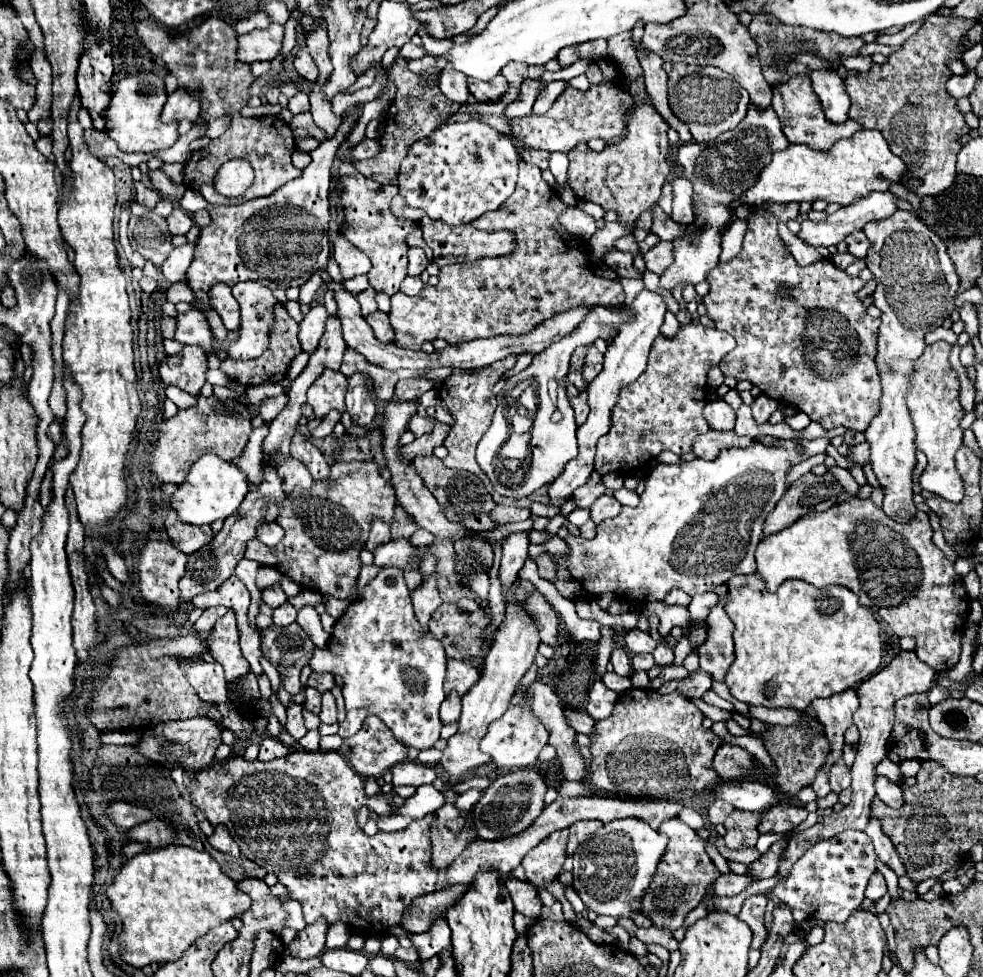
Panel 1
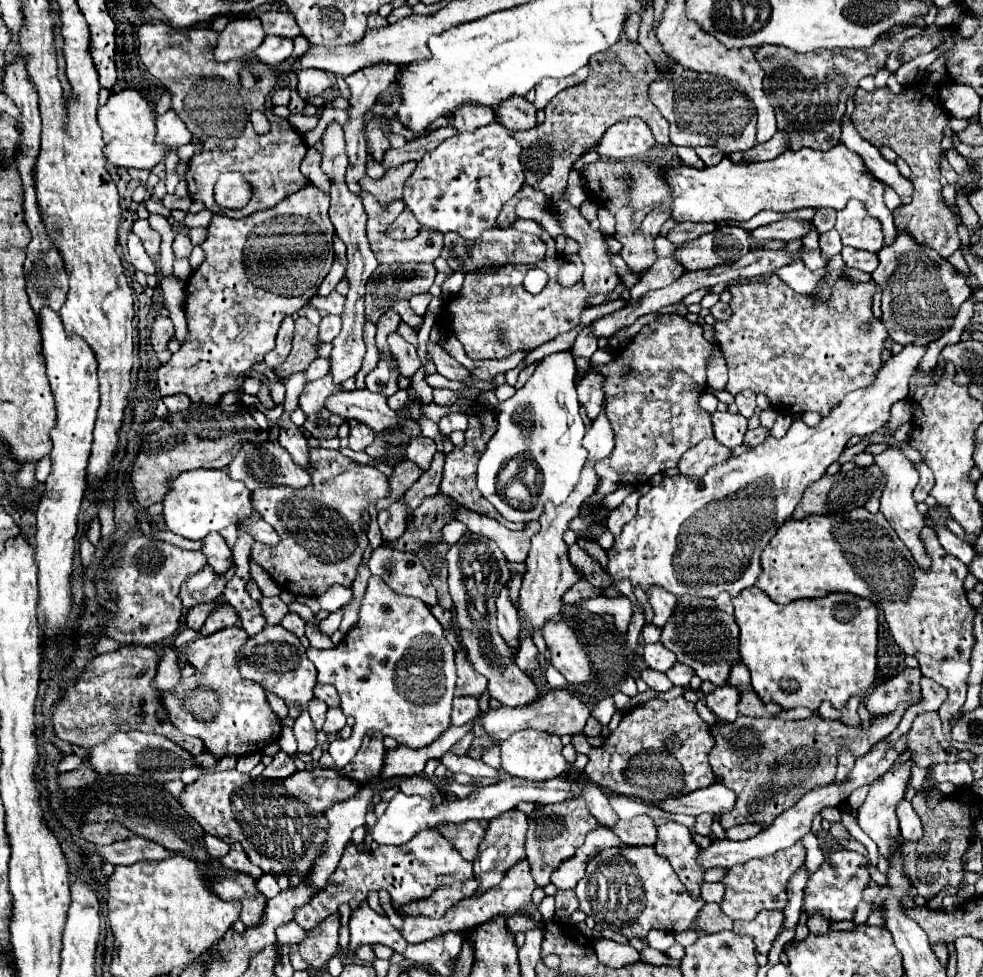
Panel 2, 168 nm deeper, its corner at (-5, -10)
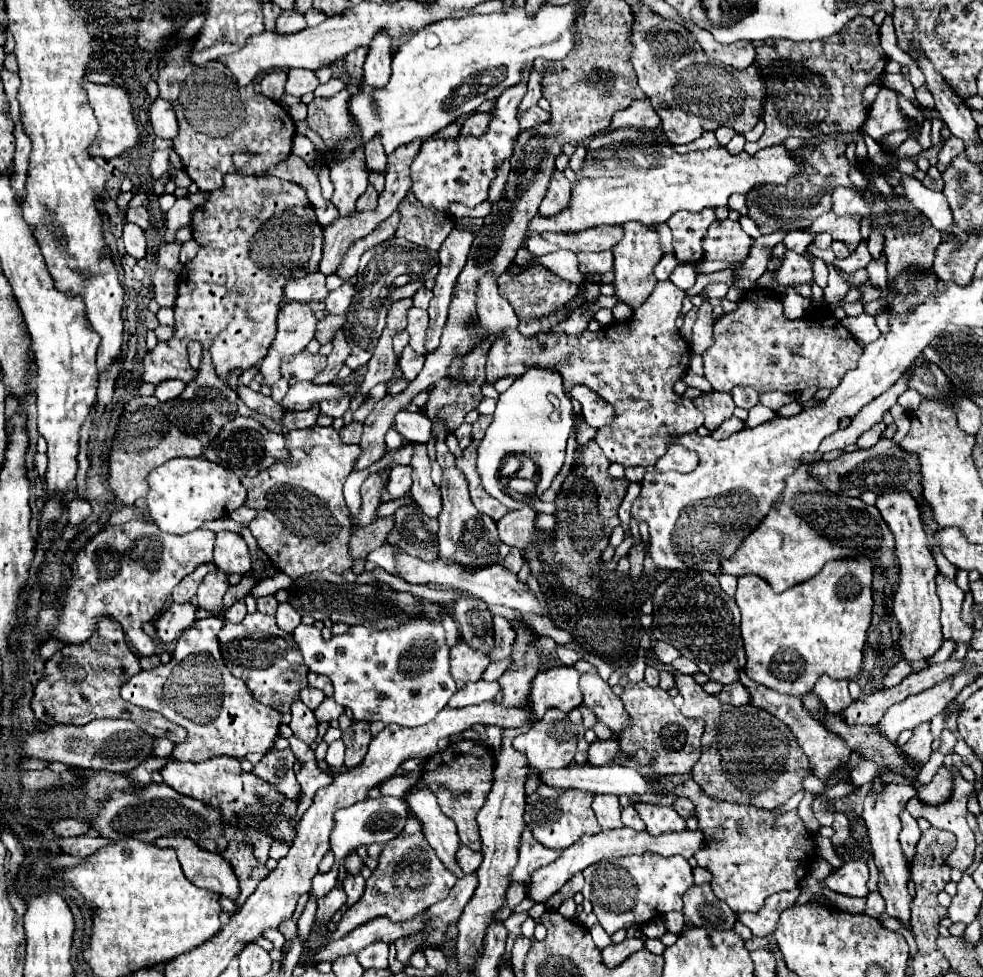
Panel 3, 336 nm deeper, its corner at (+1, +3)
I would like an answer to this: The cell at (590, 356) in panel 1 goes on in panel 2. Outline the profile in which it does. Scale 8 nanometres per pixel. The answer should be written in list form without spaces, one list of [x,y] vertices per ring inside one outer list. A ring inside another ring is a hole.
[[[591,372],[577,384],[578,401],[581,402],[589,420],[595,420],[603,412],[603,388],[601,376]]]

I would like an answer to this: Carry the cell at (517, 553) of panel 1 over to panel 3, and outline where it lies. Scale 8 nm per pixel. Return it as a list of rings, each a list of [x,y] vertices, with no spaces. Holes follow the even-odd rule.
[[[501,615],[493,617],[493,631],[495,631],[495,645],[497,645],[497,649],[491,653],[491,659],[499,661],[499,659],[505,659],[505,657],[511,655],[517,631],[511,625],[511,621],[501,617]]]

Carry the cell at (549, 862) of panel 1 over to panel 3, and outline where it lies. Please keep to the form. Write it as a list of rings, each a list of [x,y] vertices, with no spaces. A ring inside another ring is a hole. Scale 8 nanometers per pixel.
[[[539,785],[533,795],[527,797],[525,803],[525,825],[531,827],[533,837],[549,847],[549,849],[567,849],[585,833],[599,833],[601,827],[597,825],[595,813],[591,809],[593,795],[591,793],[577,793],[575,789],[549,789],[545,785]]]

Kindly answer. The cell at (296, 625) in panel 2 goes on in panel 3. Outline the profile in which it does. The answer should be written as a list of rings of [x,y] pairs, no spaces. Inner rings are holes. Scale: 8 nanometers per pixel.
[[[279,603],[275,617],[277,617],[277,625],[279,625],[279,629],[289,631],[289,633],[301,623],[301,615],[299,615],[289,603]]]

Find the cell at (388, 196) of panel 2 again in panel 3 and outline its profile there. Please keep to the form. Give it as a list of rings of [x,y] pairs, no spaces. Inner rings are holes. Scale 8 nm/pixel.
[[[369,185],[367,191],[357,199],[357,211],[371,211],[371,209],[375,209],[377,207],[377,197],[379,197],[377,189],[373,185]]]

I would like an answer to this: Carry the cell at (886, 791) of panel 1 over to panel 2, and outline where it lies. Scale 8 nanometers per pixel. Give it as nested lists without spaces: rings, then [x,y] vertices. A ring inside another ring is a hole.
[[[907,800],[899,802],[899,806],[897,806],[897,818],[899,818],[901,836],[903,836],[905,842],[917,842],[917,840],[921,840],[921,836],[923,836],[921,820],[919,820],[917,812],[913,810],[913,806]]]

